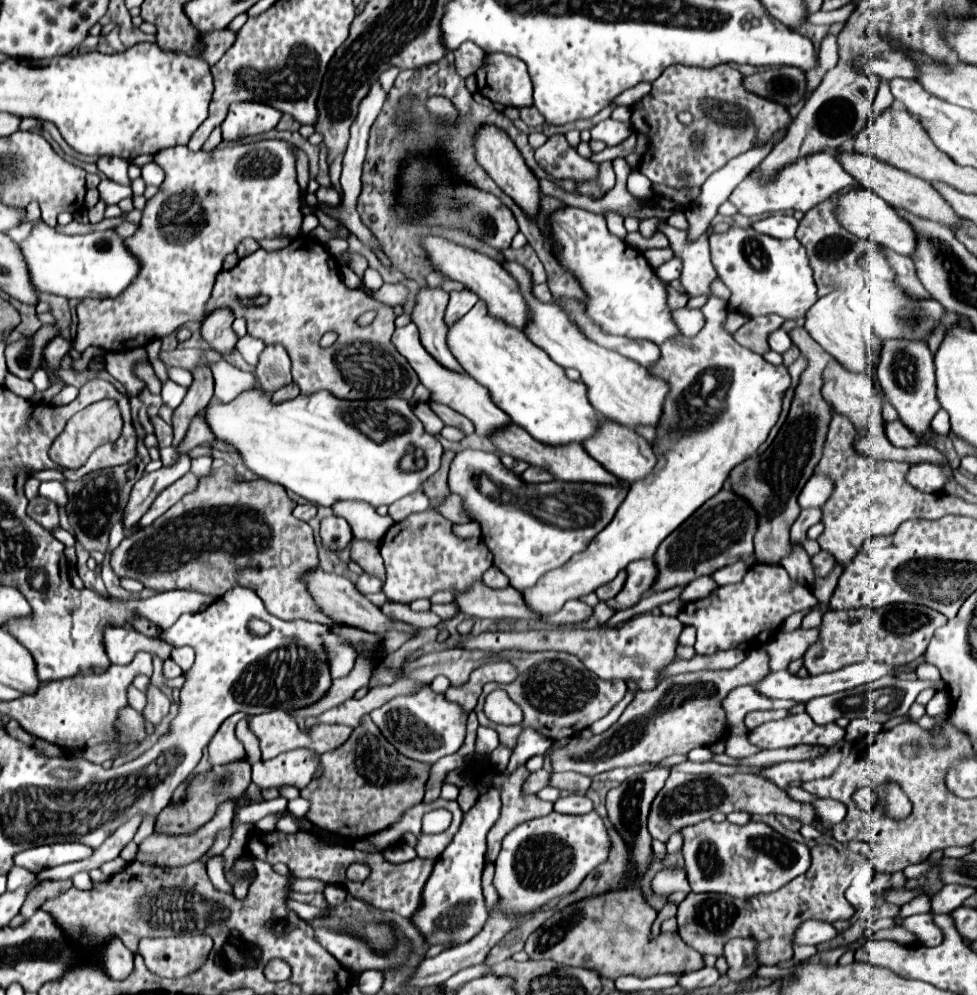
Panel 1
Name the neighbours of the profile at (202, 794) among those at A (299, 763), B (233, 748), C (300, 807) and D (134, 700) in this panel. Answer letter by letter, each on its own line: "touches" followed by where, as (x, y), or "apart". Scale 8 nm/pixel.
A: touches (250, 772)
B: touches (229, 762)
C: apart
D: apart

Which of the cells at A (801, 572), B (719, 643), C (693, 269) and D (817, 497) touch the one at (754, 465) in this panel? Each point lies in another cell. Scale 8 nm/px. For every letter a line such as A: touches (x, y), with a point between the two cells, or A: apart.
A: touches (786, 553)
B: touches (768, 563)
C: touches (739, 462)
D: touches (800, 491)

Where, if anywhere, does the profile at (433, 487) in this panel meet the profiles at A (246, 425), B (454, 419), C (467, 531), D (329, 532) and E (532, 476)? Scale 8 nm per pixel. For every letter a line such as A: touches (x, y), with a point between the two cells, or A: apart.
A: touches (434, 471)
B: apart
C: apart
D: apart
E: apart

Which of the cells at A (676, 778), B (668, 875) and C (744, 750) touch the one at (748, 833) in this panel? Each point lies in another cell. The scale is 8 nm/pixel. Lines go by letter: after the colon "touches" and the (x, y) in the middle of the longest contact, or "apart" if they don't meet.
A: touches (693, 823)
B: touches (687, 879)
C: apart

